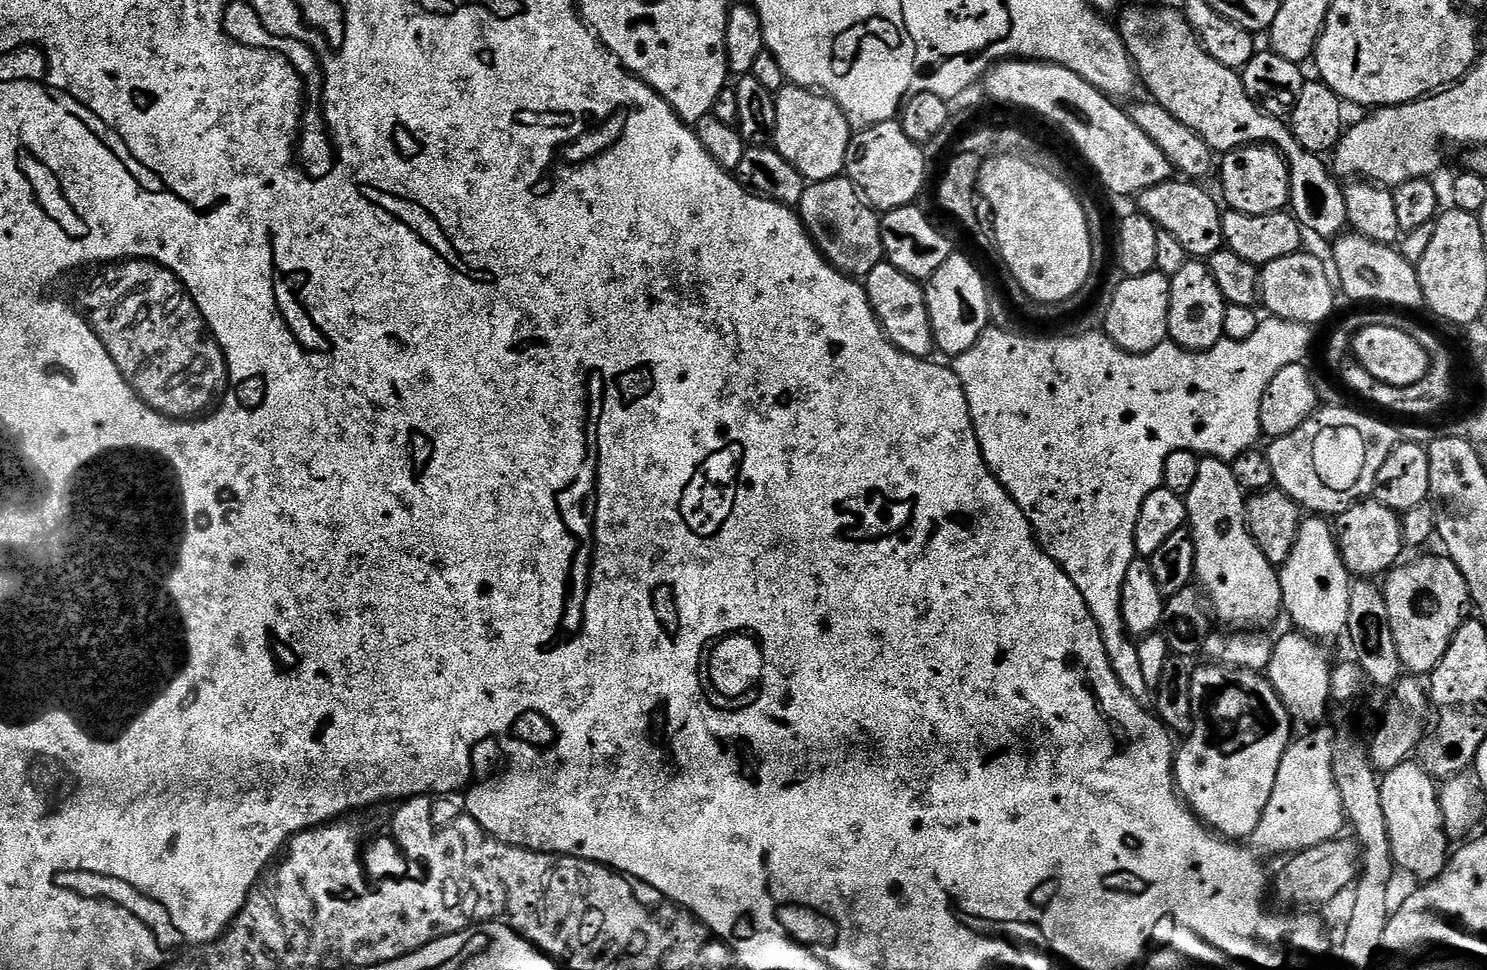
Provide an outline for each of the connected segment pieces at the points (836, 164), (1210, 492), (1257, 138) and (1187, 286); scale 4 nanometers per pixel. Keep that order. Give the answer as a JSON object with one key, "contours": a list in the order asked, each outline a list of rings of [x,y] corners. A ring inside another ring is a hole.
{"contours":[[[[788,84],[775,93],[776,135],[774,146],[804,176],[805,181],[829,180],[844,172],[846,150],[852,141],[854,129],[846,114],[829,96],[811,88]]],[[[1213,456],[1203,457],[1198,466],[1198,479],[1188,491],[1186,503],[1187,527],[1194,538],[1195,579],[1199,587],[1210,597],[1211,603],[1221,604],[1224,608],[1257,608],[1264,616],[1272,616],[1276,611],[1279,613],[1284,602],[1280,589],[1280,574],[1277,565],[1270,563],[1266,554],[1258,550],[1254,538],[1248,533],[1248,519],[1244,517],[1246,490],[1240,485],[1238,478],[1234,478],[1231,463]]],[[[1132,4],[1119,13],[1120,24],[1118,31],[1126,50],[1136,67],[1136,74],[1141,85],[1148,87],[1147,95],[1161,104],[1182,126],[1190,126],[1199,136],[1208,143],[1213,153],[1223,154],[1234,148],[1243,148],[1245,144],[1266,144],[1279,150],[1288,163],[1290,174],[1290,194],[1288,203],[1290,211],[1295,216],[1300,227],[1305,233],[1321,236],[1322,239],[1331,241],[1341,235],[1349,227],[1346,214],[1346,198],[1341,181],[1334,175],[1331,167],[1324,164],[1319,155],[1306,150],[1294,138],[1291,127],[1283,119],[1268,115],[1267,112],[1255,104],[1246,94],[1240,81],[1240,72],[1235,68],[1222,66],[1222,62],[1214,62],[1210,54],[1200,44],[1200,39],[1194,34],[1190,22],[1185,18],[1179,7],[1167,8],[1164,4]]],[[[1190,258],[1178,274],[1170,277],[1170,318],[1168,319],[1168,340],[1173,344],[1182,346],[1191,352],[1205,352],[1225,339],[1224,323],[1228,304],[1224,299],[1222,290],[1218,290],[1218,282],[1214,282],[1214,274],[1208,269],[1207,263],[1200,258]]]]}

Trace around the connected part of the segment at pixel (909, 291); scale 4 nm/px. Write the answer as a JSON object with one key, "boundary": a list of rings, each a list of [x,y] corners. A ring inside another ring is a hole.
{"boundary":[[[881,262],[870,270],[870,274],[863,277],[864,292],[868,296],[870,306],[884,327],[888,340],[900,352],[910,354],[914,358],[923,360],[931,357],[937,351],[936,339],[930,326],[930,314],[926,306],[924,284],[919,280],[910,278],[898,270],[898,266]]]}

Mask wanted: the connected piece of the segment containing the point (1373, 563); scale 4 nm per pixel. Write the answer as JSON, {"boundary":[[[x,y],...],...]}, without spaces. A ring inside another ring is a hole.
{"boundary":[[[1375,498],[1358,500],[1341,512],[1335,517],[1334,531],[1342,562],[1348,567],[1349,573],[1356,578],[1383,577],[1396,567],[1401,559],[1400,551],[1405,551],[1406,548],[1402,538],[1400,516]]]}

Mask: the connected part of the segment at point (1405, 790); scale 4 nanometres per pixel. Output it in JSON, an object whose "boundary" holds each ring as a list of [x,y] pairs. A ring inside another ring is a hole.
{"boundary":[[[1409,758],[1380,776],[1380,797],[1395,867],[1421,876],[1421,881],[1433,880],[1450,855],[1450,837],[1444,831],[1437,781],[1420,765],[1419,759]]]}

